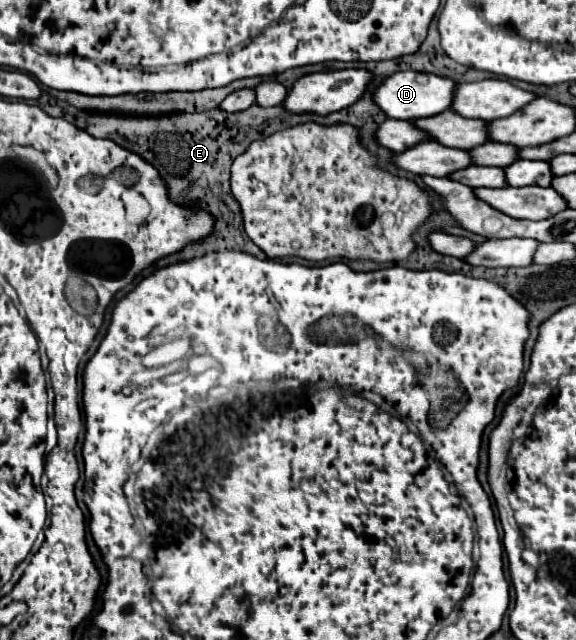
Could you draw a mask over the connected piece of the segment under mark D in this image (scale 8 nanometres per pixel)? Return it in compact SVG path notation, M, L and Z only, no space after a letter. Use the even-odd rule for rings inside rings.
M398 71L382 81L382 85L374 93L374 101L388 117L414 121L430 115L440 115L442 111L452 109L454 91L456 91L456 83L448 77L420 73L420 71ZM410 115L418 115L418 117L410 117Z

